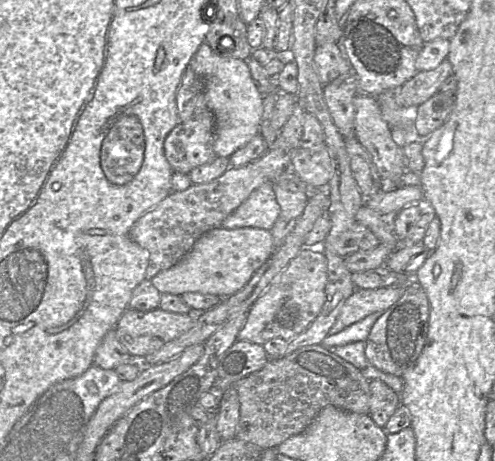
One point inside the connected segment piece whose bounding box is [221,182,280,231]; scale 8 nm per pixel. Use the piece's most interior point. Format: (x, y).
(260, 210)

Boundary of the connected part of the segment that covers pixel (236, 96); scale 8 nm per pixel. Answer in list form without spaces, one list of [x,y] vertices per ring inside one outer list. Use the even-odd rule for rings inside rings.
[[[203,42],[199,46],[187,67],[190,67],[200,76],[205,84],[205,100],[215,117],[214,151],[217,156],[229,158],[236,150],[244,146],[260,132],[263,96],[253,80],[245,60],[221,56],[213,51],[207,42]]]

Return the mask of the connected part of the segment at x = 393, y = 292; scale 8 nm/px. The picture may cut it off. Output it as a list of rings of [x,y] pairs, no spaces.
[[[386,270],[383,286],[387,287],[377,289],[356,288],[354,293],[344,303],[328,334],[336,334],[374,312],[384,313],[403,295],[406,288],[404,285],[392,285],[394,285],[396,280],[412,276]]]

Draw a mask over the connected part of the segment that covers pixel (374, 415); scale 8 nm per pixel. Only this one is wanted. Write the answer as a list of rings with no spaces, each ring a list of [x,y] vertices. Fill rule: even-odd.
[[[378,379],[369,380],[370,410],[369,416],[375,424],[384,429],[389,418],[401,405],[400,394]]]

